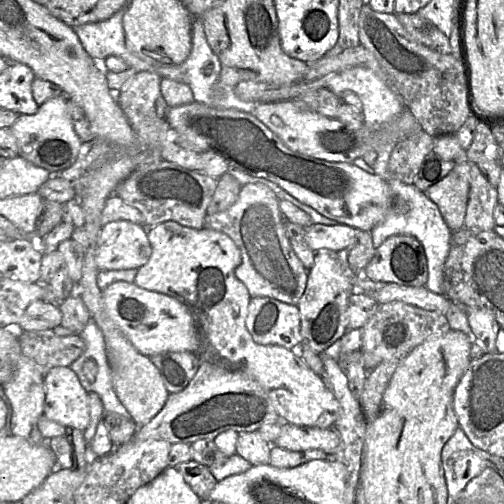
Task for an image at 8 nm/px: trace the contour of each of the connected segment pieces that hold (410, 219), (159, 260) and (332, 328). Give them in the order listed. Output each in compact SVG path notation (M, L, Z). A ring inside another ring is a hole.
M389 177L386 179L392 194L392 202L384 220L370 232L373 247L377 249L386 239L394 235L409 235L415 237L422 245L426 259L428 275L426 287L435 294L444 293L444 264L450 250L452 232L445 223L438 206L416 188L414 184L405 184ZM402 198L409 206L406 214L398 214L393 210L393 199Z
M174 221L147 227L152 253L148 262L138 269L134 284L146 290L170 296L185 304L191 311L199 337L198 357L201 362L217 363L237 370L255 380L267 392L283 422L298 426L326 428L339 417L339 404L322 376L315 374L300 357L299 351L278 345L257 344L246 327L251 297L246 286L237 278L236 269L242 262L240 249L226 234L208 229L193 229Z
M328 249L316 252L313 266L308 270L305 291L298 302L300 346L320 355L348 331L348 300L354 291L351 271L345 261L345 256Z

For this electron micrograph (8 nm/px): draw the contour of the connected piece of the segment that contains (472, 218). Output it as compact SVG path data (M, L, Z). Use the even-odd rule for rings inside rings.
M470 162L470 190L464 227L477 231L494 230L494 208L498 203L496 188L485 179L479 167Z

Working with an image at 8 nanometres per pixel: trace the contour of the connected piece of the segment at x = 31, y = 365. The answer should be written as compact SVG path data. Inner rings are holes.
M21 354L12 378L3 386L12 406L11 434L35 445L46 445L37 423L45 402L44 376L39 366Z

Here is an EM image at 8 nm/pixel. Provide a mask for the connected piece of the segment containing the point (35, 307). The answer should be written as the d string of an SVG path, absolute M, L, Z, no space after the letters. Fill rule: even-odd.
M51 300L33 302L22 315L18 327L22 331L41 331L54 329L62 322L58 304Z

